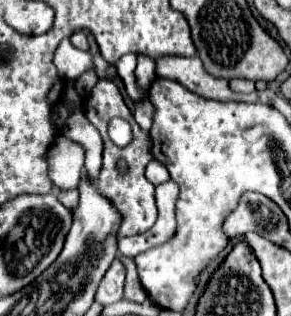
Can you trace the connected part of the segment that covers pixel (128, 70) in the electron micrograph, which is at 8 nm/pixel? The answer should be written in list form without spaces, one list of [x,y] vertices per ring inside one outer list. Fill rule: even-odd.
[[[126,53],[122,55],[118,61],[116,61],[116,67],[118,67],[118,75],[122,77],[124,81],[124,87],[128,91],[128,95],[134,99],[138,99],[138,95],[142,93],[142,89],[138,89],[136,85],[136,79],[134,79],[134,69],[136,69],[136,55],[134,53]]]

